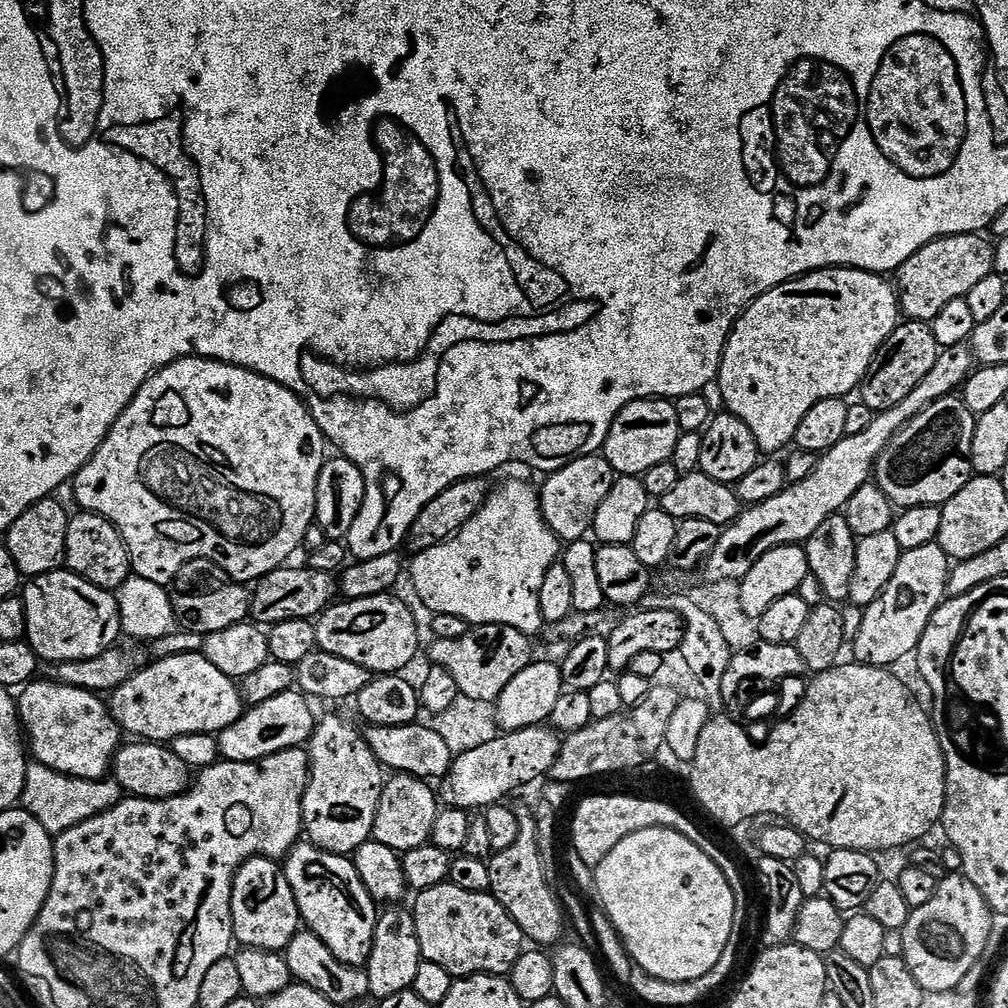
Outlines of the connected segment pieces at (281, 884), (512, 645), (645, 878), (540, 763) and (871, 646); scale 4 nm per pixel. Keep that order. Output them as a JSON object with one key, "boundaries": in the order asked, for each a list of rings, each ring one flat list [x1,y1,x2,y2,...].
{"boundaries":[[[263,854,253,856,240,867,232,884,232,934,235,943,240,948,283,953,301,928,298,902,283,867]],[[482,624,469,627,462,638,436,640,433,643,431,663,437,668,450,670,462,696,478,698,478,702,494,702,510,681,522,674,528,664,533,663,532,643,533,637,514,626]],[[669,828,638,830,634,834,630,834,630,838,622,838,622,842,618,842,618,846,614,846,614,850,610,850,610,854,606,854,606,858,602,858,602,862,594,870,594,876,596,876,596,892,600,895,599,907,603,908,604,912,612,919,617,931,620,932,620,937,634,961,635,967,646,970,654,978,662,978,666,982,682,982,683,984,702,978,706,974,710,974,710,970,714,970,718,958,722,958,722,950,726,950,726,942,730,942,730,930,734,930,736,895,730,882,726,882,722,870,718,870,718,866,714,866,714,862,710,862,710,858,706,858,704,851,698,846,694,846,694,842,690,842,690,838]],[[551,727,523,728,517,732,497,734,494,742,475,750,459,753,452,761,452,769,443,777,442,785,448,791,447,803,453,808,487,810,493,804,507,801,511,792,549,775,561,748,561,737]],[[939,543,918,546,918,550,901,552,898,570,886,586,886,590,873,604,863,609,860,629,852,640,857,654,857,664,874,664,877,668,896,666,899,660,915,653,920,646,926,626,932,615,939,610,948,596,948,574,950,557,943,552]]]}

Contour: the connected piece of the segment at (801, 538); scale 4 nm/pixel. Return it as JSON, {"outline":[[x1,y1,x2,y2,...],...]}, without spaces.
{"outline":[[967,343,941,351,934,362,934,370,898,402,898,406,890,406,890,410,873,415,870,426,862,430,862,434,845,436,844,439,819,457,813,472,796,483,789,483,782,494,770,498,761,504,745,507,740,517,721,531,718,546,710,554,703,565,702,573,709,585,725,582,739,582,746,574,750,574,750,566,775,548,783,544,803,545,826,522,826,518,843,513,844,507,858,494,858,490,873,479,876,461,886,450,886,446,901,432,926,406,944,396,953,395,974,371,972,349]]}

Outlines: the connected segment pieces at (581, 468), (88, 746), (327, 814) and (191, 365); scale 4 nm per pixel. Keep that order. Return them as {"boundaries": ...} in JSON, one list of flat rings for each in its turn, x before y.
{"boundaries":[[[593,454,572,460,557,472,551,473,545,479,548,481,544,485,539,485,544,520,561,542,582,540,592,532,592,523,598,514,598,506,602,506,602,498,610,494,613,479,614,473,610,462,606,462,603,455]],[[51,678,40,679,33,679,31,684,24,685,18,696,20,722,30,741,30,752,35,763,50,766,50,770,74,778,105,779,113,771,116,754,122,747,122,739,120,740,122,729,112,717,111,707,105,701,103,704,100,701,103,699,97,693,59,684,57,680]],[[321,715,312,732,312,739,306,745,306,751,310,765,310,779,302,802,303,831,307,839,322,850,336,852,340,856,355,854,366,841,372,839,374,818,378,814,378,806,386,783,386,769,372,752,365,733,359,732,344,716]],[[185,356,182,360,175,360,173,364,168,364,161,368,159,372,155,372,147,382,140,387,138,394,130,402,130,406,126,406,126,410,118,418,118,422,114,422,114,426,106,434,106,438,102,442,102,446,98,446,98,450,86,462,86,466,82,466,80,473,74,477,74,485,76,484,76,500,80,503,79,507,86,512,96,512,100,516,106,517,112,525,120,532,124,544,128,547,128,559,130,561,130,568,133,573,142,578,149,579,151,582,168,586,173,583,174,577,184,564,194,559,210,559,215,564,216,568,221,568,228,575,229,581,232,582,255,582,262,579,266,574,270,574,276,568,283,568,289,563,288,560,296,551,300,552,304,535,308,527,314,523,316,519,316,487,318,486,318,478,320,471,326,459,326,441,324,432,316,424,316,417,308,410,308,405,295,396,292,391,286,386,282,386,278,382,274,382,270,378,266,378,262,374,252,372,249,368,240,368,236,364,227,364,221,360,207,360,204,356]]]}

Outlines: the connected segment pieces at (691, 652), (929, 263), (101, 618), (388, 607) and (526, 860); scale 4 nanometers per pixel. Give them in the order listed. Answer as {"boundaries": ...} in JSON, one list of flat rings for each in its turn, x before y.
{"boundaries":[[[654,592,650,602,655,608,669,608,684,620,683,642,679,646,678,654,682,656,685,664,690,668,693,678,698,682,709,713,714,716,721,715,726,708,726,702,722,698,722,681,734,653,729,643,726,642,721,628,718,627,718,622,715,622,713,616,703,605,698,606,695,600,686,594,670,595,662,592,655,594]],[[971,232,957,236,940,236,922,246,895,273,894,283,900,294,900,310,908,320,931,322,937,314,955,300,963,300,982,282,993,275,996,262,993,241,987,235]],[[61,570,33,576,23,585,22,595,26,606,26,643,49,665,98,658,122,636,116,596,109,589,86,582,76,572]],[[396,594,341,599,325,608,315,625,319,651,358,662,358,666,366,666,366,670,373,674,403,673,404,667,420,652,421,625,417,624,415,614,405,601]],[[531,807,515,809,518,818,518,839,514,846,506,846,506,850,495,853,488,860,490,870,490,891,492,897,498,901,518,922,518,926,524,931,525,937,532,940,533,945,556,946,561,943,560,935,566,926,566,913,561,907,557,896,557,889,546,878,542,866,542,854,538,850,538,834,536,833,536,813]]]}

